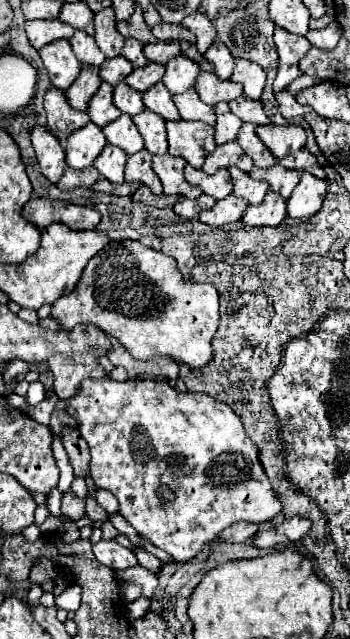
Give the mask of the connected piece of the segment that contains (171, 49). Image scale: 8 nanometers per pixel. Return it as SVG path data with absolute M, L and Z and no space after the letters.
M156 42L156 44L144 44L144 54L150 62L158 62L158 64L166 64L168 60L176 58L182 54L180 44L174 42Z

